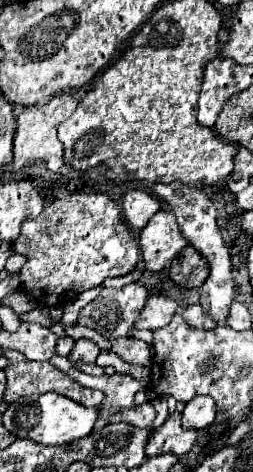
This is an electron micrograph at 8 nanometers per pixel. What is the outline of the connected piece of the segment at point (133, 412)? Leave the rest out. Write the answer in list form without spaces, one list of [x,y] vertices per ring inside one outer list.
[[[146,401],[144,405],[132,405],[128,411],[118,413],[118,415],[112,419],[112,423],[122,421],[122,423],[136,425],[136,427],[148,427],[148,425],[152,425],[154,417],[156,417],[154,407],[152,407],[150,401]]]

